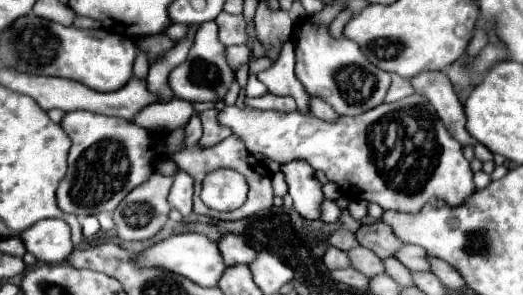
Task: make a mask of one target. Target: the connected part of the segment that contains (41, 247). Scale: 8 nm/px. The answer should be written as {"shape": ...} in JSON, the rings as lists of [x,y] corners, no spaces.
{"shape":[[[45,219],[19,233],[25,249],[41,263],[63,263],[73,251],[71,233],[65,221]]]}

